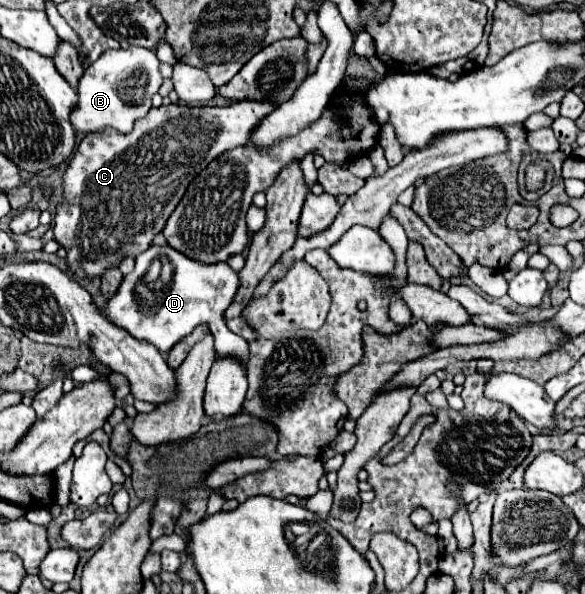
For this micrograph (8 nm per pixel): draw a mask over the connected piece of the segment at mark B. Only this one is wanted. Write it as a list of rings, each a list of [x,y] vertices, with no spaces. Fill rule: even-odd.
[[[128,47],[128,49],[106,49],[98,61],[94,61],[82,75],[80,85],[78,85],[78,107],[72,113],[72,125],[78,133],[84,131],[100,131],[104,127],[114,127],[122,133],[128,133],[134,125],[136,119],[144,117],[152,103],[152,95],[158,93],[162,85],[162,75],[160,75],[160,61],[156,57],[154,51],[144,49],[144,47]],[[150,67],[150,81],[148,81],[148,95],[144,95],[144,99],[140,103],[132,101],[124,101],[122,93],[124,93],[124,85],[126,81],[136,75],[140,69]],[[132,103],[132,105],[130,105]]]

